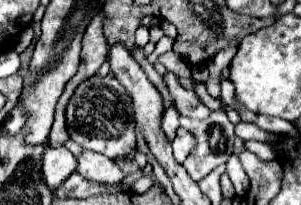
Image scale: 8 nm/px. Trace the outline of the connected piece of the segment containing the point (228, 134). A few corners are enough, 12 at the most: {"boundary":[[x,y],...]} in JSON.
{"boundary":[[224,110],[204,120],[180,116],[196,138],[184,162],[198,182],[228,162],[234,124]]}

